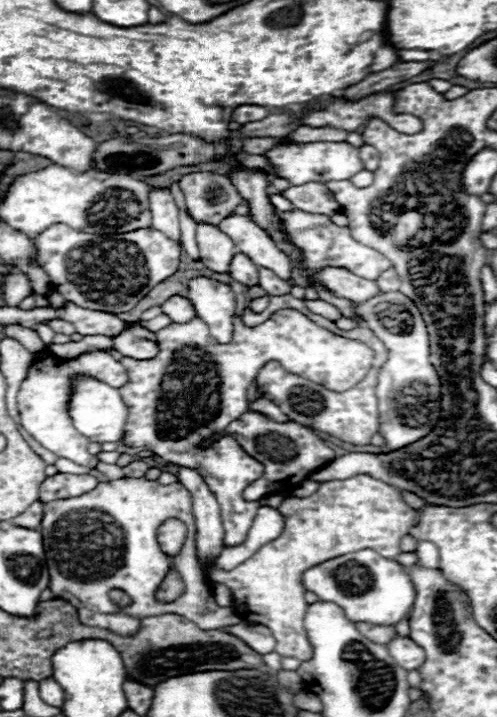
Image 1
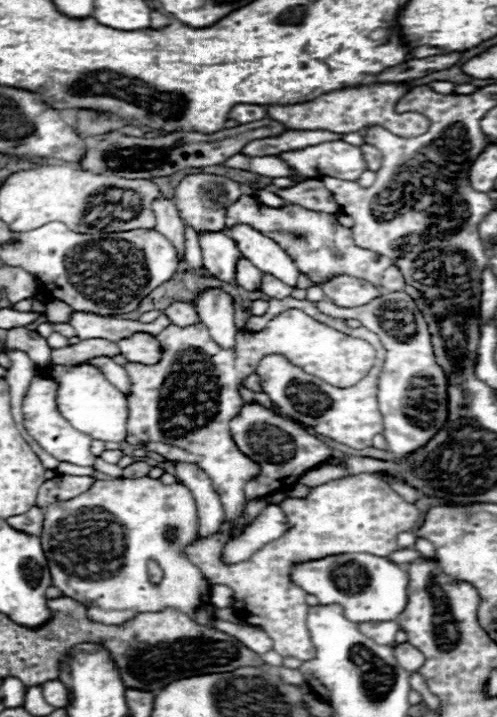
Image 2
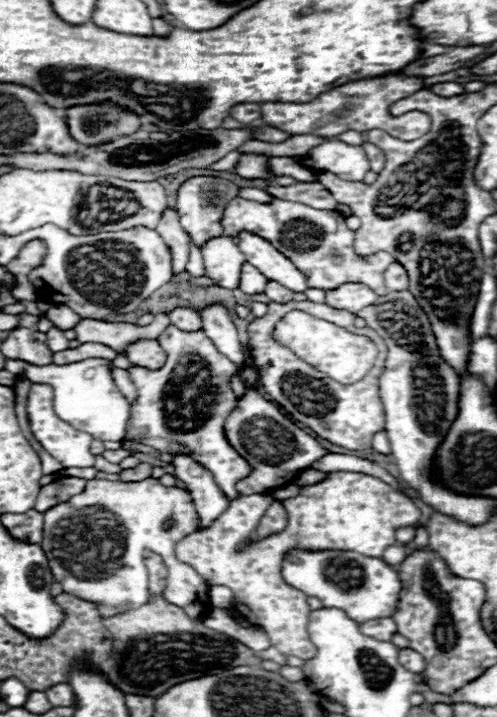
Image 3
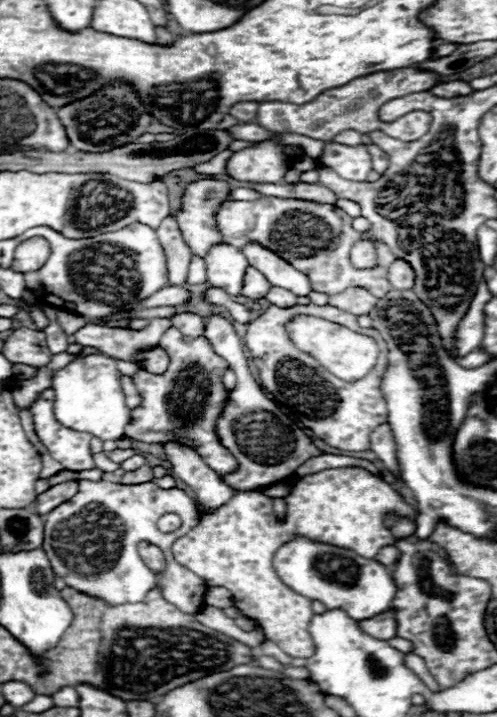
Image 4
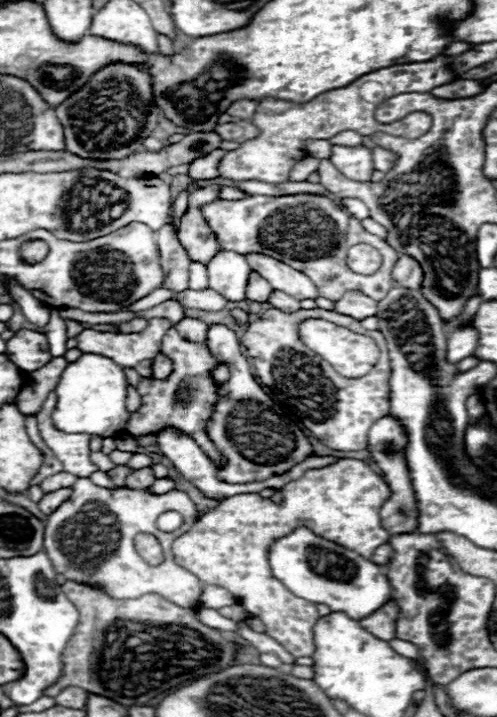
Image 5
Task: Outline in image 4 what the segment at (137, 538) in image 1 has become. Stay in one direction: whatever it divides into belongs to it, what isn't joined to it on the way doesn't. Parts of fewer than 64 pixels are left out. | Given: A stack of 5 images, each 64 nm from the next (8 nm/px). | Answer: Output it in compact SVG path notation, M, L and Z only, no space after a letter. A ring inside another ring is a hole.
M80 480L76 496L60 504L60 508L48 512L42 550L46 552L52 570L62 576L68 586L78 588L80 592L104 598L110 604L122 604L140 602L154 586L158 586L170 604L176 604L188 614L196 614L204 606L206 584L200 580L200 576L182 564L176 564L170 548L174 540L190 532L198 522L200 514L196 510L196 502L180 488L162 490L156 488L154 482L126 486L104 480ZM166 512L176 512L182 518L182 526L176 532L164 534L156 528L158 518ZM140 540L148 540L162 550L166 558L162 572L152 572L146 568L136 548Z

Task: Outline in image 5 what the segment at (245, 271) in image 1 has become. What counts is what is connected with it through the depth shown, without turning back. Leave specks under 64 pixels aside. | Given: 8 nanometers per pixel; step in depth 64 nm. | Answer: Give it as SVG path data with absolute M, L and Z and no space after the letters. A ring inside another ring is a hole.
M252 272L250 280L248 280L248 292L246 298L252 302L268 302L270 294L274 292L274 288L256 272Z

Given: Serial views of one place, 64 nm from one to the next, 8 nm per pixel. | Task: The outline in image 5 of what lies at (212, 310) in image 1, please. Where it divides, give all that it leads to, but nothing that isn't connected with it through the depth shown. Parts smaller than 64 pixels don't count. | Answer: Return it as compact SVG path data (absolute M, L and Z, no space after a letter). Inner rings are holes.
M210 326L208 330L208 350L212 356L226 364L230 370L228 382L216 384L218 402L212 410L212 418L208 420L208 438L216 444L216 450L226 458L226 464L216 470L218 480L228 484L248 484L262 482L274 474L284 474L292 466L300 464L312 454L312 444L304 436L304 432L294 426L288 416L280 414L280 406L270 400L270 396L256 382L250 372L250 364L240 350L240 342L236 334L222 326Z

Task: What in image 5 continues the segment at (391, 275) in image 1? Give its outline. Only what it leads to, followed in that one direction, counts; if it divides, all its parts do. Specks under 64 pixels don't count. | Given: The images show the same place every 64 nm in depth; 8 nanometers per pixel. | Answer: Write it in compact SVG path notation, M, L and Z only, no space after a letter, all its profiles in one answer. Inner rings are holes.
M404 254L404 256L398 258L396 266L392 268L392 280L398 286L418 290L418 288L422 288L424 270L422 270L422 266L414 258L410 258L410 256Z

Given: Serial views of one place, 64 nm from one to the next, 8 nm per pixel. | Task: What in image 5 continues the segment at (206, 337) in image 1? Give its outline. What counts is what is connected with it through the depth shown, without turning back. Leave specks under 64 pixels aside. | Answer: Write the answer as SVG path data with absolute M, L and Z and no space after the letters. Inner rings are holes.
M306 320L300 326L300 336L308 348L312 348L318 356L322 356L326 362L330 362L342 376L356 378L364 376L372 370L372 366L378 360L378 348L376 342L368 336L360 336L354 332L348 332L346 328L338 328L336 324L330 324L326 320ZM176 328L166 332L162 340L162 354L172 360L172 366L174 366L172 376L166 382L148 382L148 384L144 384L144 378L142 378L138 384L138 392L142 396L142 408L138 412L144 412L142 416L144 434L148 430L158 430L166 424L176 426L182 432L190 434L200 444L200 448L204 448L208 458L214 460L214 464L220 462L220 454L216 454L216 446L208 440L208 434L206 434L206 422L210 420L210 412L218 400L216 384L210 376L216 360L210 356L206 344L192 344L184 340L176 332Z

